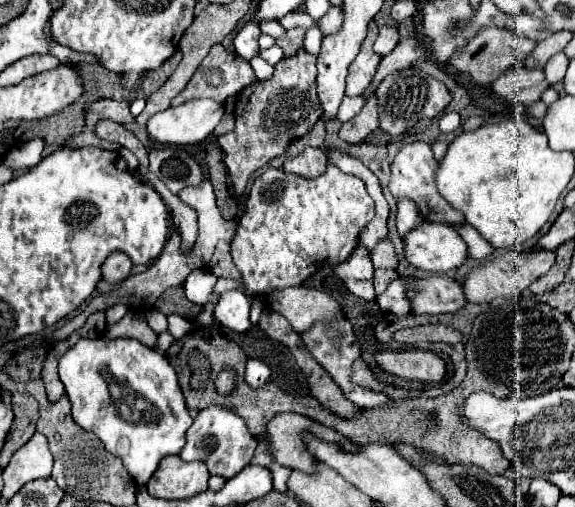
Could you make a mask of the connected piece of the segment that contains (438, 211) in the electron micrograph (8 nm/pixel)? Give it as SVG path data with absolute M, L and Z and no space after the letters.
M414 141L414 143L408 143L400 149L400 153L396 155L394 163L392 163L392 179L390 179L390 193L394 197L408 197L412 199L422 217L428 219L428 221L434 221L434 223L452 223L452 225L460 225L464 223L464 215L454 209L440 193L438 193L438 187L436 187L436 171L438 171L438 161L434 159L434 153L432 153L432 147L428 143L422 143L422 141Z

